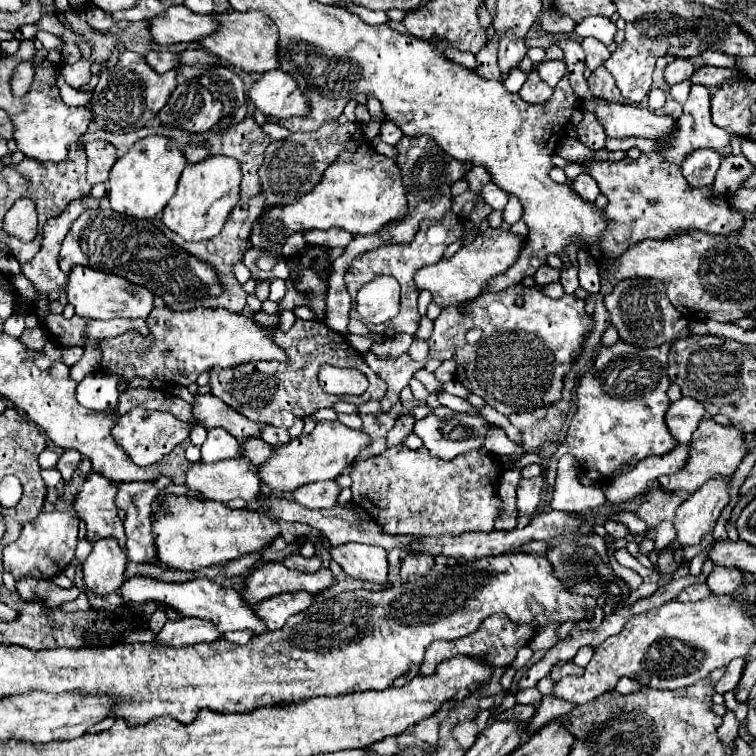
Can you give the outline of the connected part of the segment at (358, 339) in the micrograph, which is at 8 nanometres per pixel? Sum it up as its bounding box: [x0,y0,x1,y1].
[347,334,373,354]

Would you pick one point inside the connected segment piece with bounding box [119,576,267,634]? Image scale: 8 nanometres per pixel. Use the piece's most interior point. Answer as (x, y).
(201, 598)

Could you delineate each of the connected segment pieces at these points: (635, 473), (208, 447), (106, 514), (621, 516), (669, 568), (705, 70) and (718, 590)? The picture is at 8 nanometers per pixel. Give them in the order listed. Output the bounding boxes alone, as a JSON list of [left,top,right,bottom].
[[603,446,689,504],[201,428,239,462],[75,472,126,551],[611,512,649,536],[659,548,679,574],[691,66,745,88],[707,566,745,594]]

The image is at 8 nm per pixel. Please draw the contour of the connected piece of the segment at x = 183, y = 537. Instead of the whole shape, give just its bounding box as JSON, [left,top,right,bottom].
[153,494,281,570]

